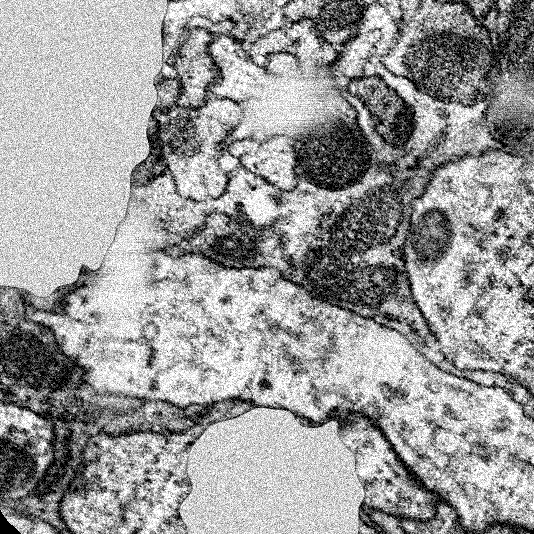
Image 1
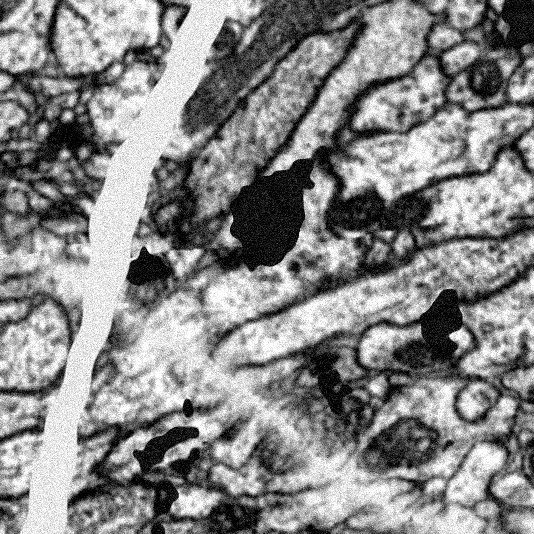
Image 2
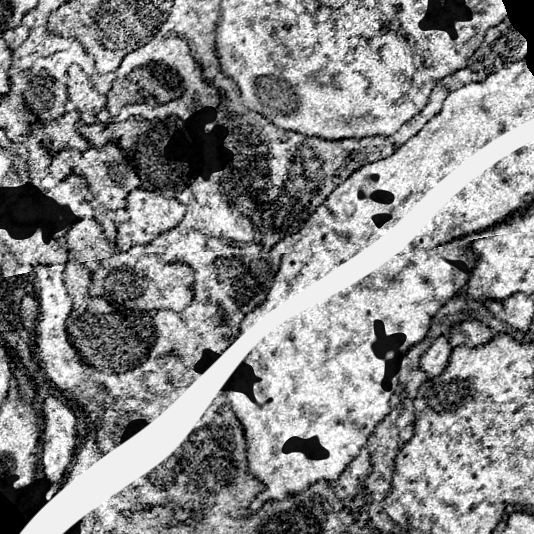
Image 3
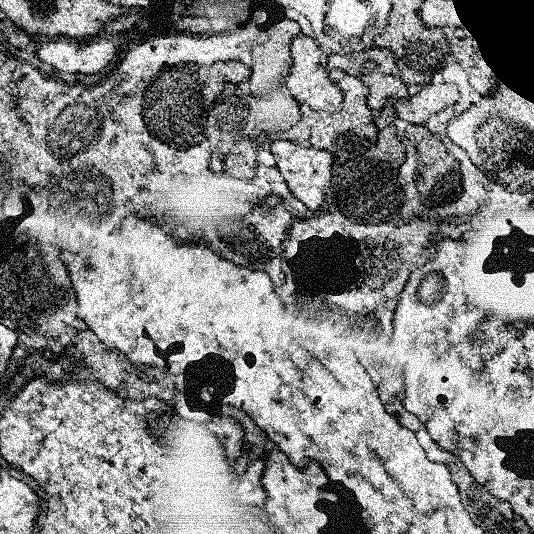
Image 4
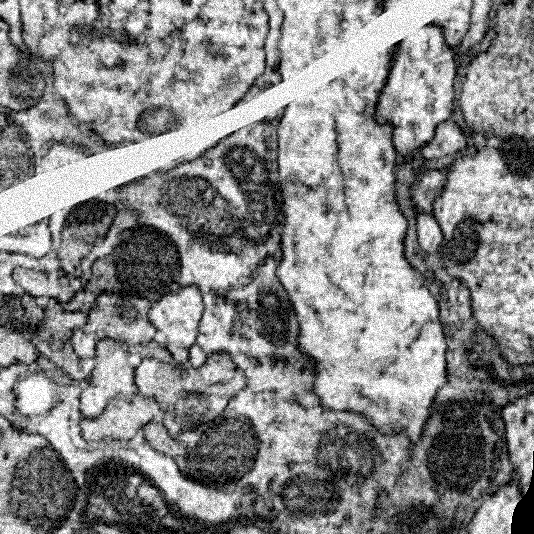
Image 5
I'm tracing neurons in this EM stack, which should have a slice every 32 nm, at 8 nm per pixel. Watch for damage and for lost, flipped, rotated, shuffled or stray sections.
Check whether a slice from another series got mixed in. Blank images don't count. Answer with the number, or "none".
2

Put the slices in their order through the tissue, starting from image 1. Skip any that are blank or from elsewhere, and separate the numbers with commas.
1, 3, 5, 4

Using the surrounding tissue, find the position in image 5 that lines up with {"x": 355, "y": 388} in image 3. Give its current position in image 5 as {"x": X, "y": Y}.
{"x": 400, "y": 310}

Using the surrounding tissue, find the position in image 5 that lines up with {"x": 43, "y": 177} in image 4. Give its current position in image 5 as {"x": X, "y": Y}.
{"x": 365, "y": 486}

